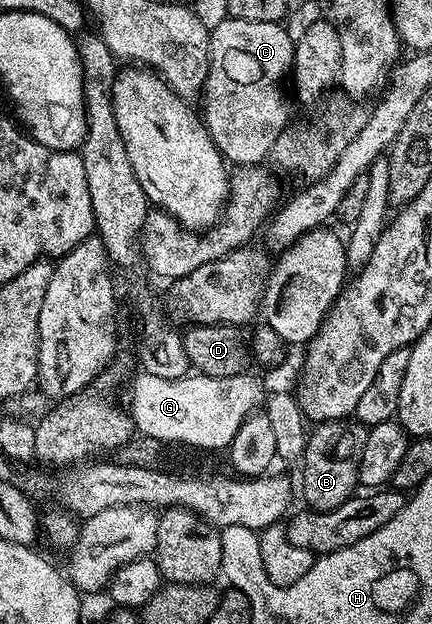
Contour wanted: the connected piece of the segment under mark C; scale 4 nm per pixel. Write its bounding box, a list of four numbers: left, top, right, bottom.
[200,17,294,166]

